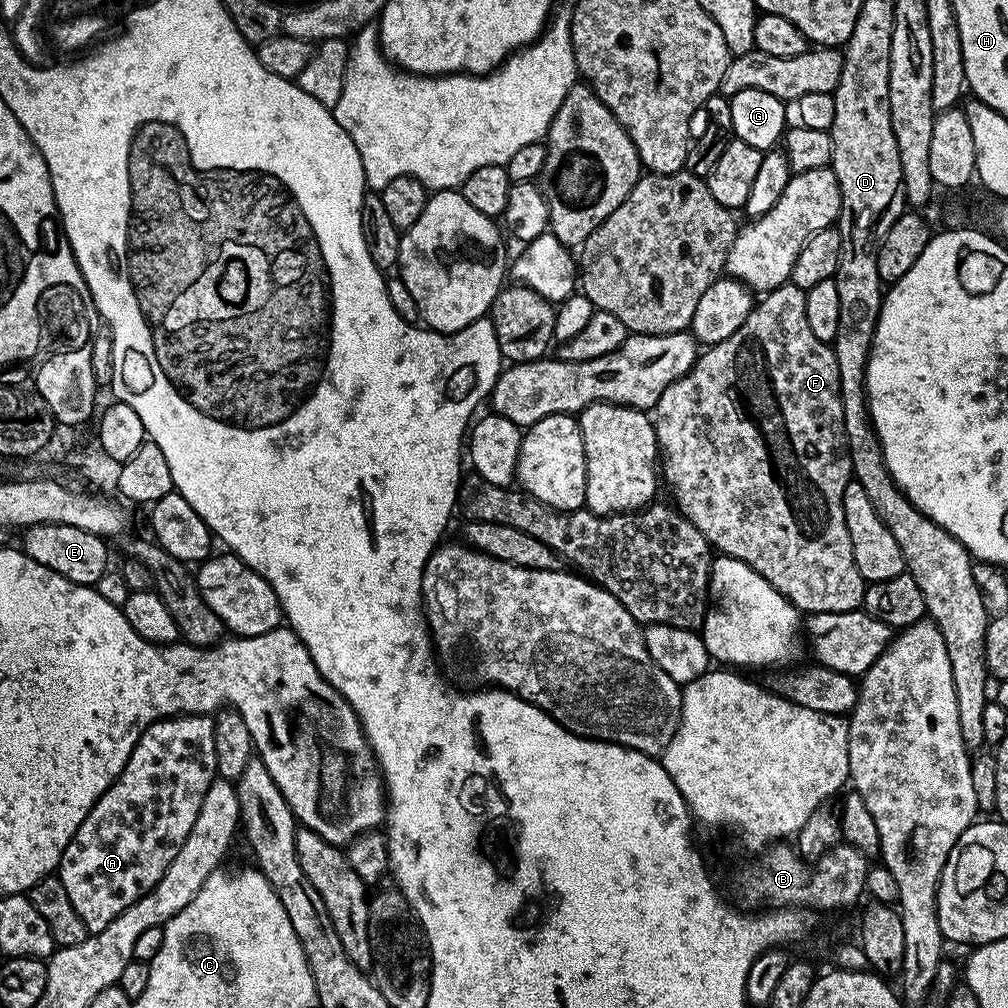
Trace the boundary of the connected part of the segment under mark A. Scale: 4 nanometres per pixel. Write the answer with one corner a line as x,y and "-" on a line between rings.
211,715
156,720
140,735
119,778
100,795
60,859
60,881
66,886
66,894
70,894
78,918
82,918
90,934
106,930
122,910
134,906
134,902
145,896
160,881
162,874
166,874
166,866
170,866
178,850
182,850
182,842
186,842
186,834
194,827
202,800
215,779
216,747

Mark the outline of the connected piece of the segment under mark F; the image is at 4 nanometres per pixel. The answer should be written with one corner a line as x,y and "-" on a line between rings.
789,282
778,286
773,292
763,293
753,303
746,322
742,322
742,326
738,326
738,330
734,330
726,342
705,347
699,353
696,365
682,378
666,386
666,390
662,390
662,398
658,398
654,409
654,423
656,442
662,453
662,472
668,475
672,483
672,492
677,500
675,503
717,553
738,558
746,562
746,566
758,570
758,574
762,574
762,578
766,578
766,582
770,582
770,586
782,593
801,614
854,612
863,605
866,582
862,574
858,574
854,550
850,546
850,530
846,530
842,510
842,494
853,475
852,459
846,442
846,422
842,414
838,358
834,358
831,344
822,342
822,338
817,338
810,331
806,318
805,289

